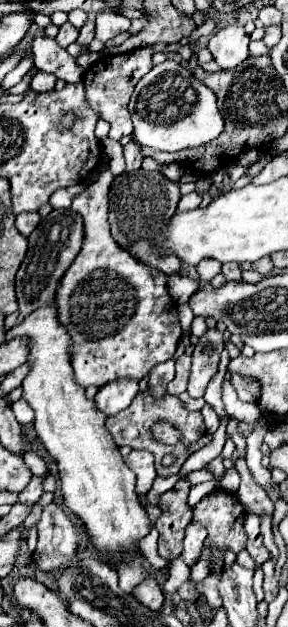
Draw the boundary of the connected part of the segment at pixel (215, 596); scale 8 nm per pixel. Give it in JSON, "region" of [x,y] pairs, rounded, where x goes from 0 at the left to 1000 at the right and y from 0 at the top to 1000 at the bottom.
{"region":[[[753,914],[729,915],[688,936],[684,941],[726,957],[726,967],[740,973],[771,968],[771,955],[757,944],[757,928],[764,917]]]}

